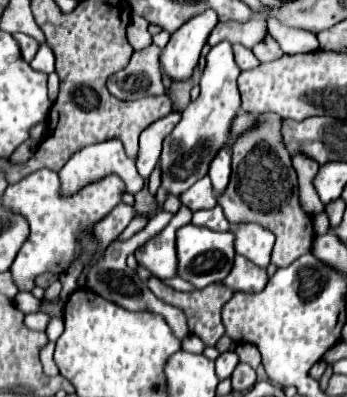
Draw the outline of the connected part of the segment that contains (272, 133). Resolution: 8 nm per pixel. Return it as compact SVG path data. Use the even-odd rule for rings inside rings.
M260 114L258 126L244 132L232 146L232 176L222 194L216 196L226 220L236 226L240 222L256 222L276 236L272 262L278 268L290 266L312 248L312 218L300 210L298 180L280 136L280 118L276 114Z

